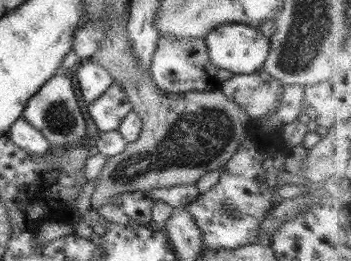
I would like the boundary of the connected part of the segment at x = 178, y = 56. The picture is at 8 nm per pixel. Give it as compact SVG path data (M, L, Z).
M159 37L149 67L152 83L166 94L182 94L190 91L212 92L220 89L217 68L209 62L204 39L175 39Z

